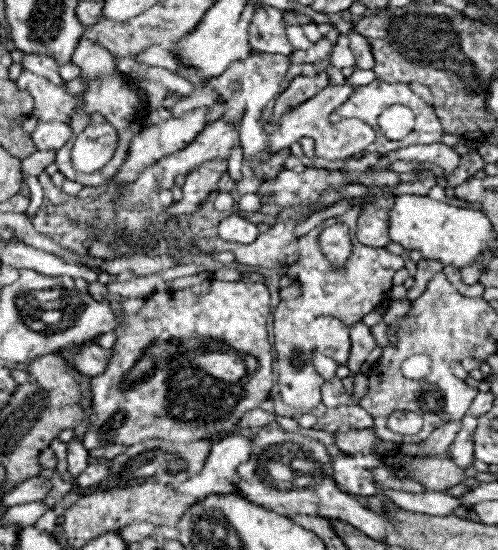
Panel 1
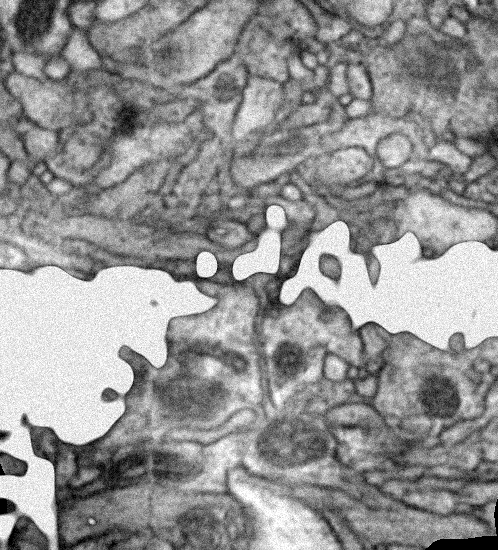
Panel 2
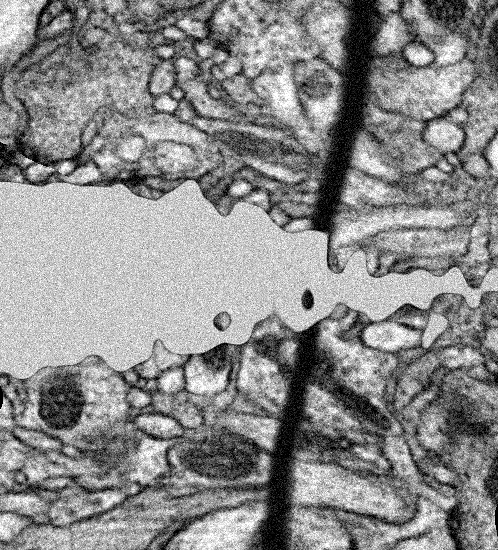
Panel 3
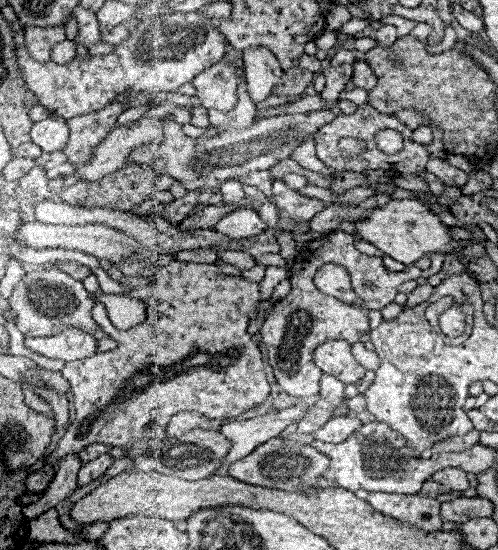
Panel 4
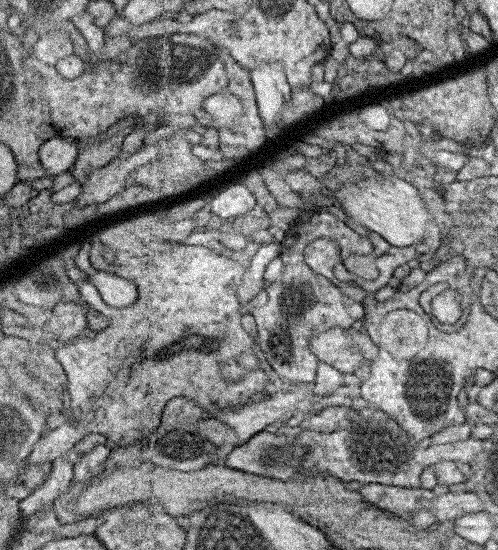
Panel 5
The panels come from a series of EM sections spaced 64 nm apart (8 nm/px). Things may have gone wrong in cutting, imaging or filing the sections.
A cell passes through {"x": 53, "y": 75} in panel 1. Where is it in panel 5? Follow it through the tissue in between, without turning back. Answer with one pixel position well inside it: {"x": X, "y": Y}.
{"x": 50, "y": 48}

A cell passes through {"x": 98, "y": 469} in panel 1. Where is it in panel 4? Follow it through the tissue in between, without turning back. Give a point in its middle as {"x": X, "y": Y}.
{"x": 92, "y": 471}

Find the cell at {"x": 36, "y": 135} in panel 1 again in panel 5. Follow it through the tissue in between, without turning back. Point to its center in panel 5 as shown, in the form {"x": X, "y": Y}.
{"x": 57, "y": 156}

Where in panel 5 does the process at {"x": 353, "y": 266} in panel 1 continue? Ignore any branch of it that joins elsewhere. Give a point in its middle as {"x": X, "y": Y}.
{"x": 302, "y": 304}

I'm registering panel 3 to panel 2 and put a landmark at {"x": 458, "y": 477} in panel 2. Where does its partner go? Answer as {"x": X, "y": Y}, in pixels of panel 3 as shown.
{"x": 44, "y": 487}

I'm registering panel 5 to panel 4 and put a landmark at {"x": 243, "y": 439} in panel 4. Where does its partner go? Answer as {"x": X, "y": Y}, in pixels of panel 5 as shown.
{"x": 238, "y": 427}

